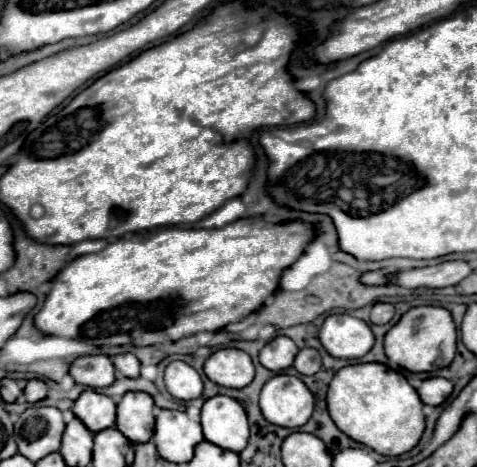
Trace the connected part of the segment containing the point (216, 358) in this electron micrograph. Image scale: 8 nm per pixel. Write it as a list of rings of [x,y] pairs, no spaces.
[[[221,348],[207,358],[205,374],[219,386],[243,388],[253,380],[255,368],[249,354],[245,354],[243,350]]]

